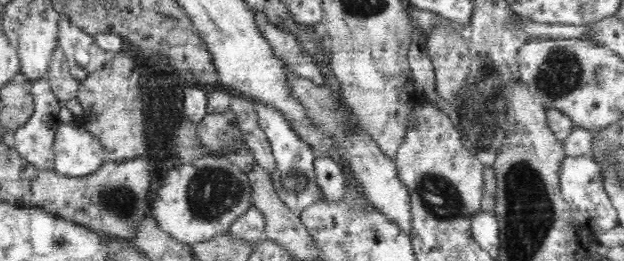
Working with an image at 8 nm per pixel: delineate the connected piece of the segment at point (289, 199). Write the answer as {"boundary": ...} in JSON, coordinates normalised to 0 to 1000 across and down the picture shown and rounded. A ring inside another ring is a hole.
{"boundary":[[[413,398],[409,402],[409,429],[413,437],[418,498],[426,513],[434,552],[436,594],[442,613],[442,659],[433,670],[439,728],[449,766],[481,828],[481,816],[497,782],[513,774],[521,759],[506,686],[503,579],[494,548],[478,525],[478,510],[471,506],[449,425]]]}

